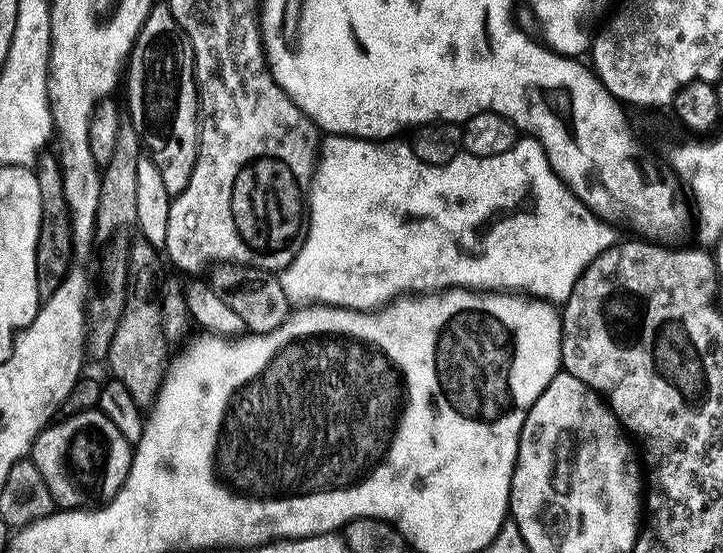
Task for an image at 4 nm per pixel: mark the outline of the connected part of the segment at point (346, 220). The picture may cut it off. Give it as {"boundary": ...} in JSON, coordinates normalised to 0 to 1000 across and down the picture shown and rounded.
{"boundary":[[[454,242],[447,248],[443,262],[443,286],[437,300],[437,315],[432,320],[432,345],[426,349],[426,387],[423,392],[423,410],[426,421],[420,432],[418,452],[412,452],[412,459],[407,467],[407,474],[401,474],[401,481],[396,481],[393,490],[386,494],[385,505],[390,524],[396,524],[396,539],[400,552],[404,553],[458,553],[462,557],[483,557],[491,564],[508,566],[510,561],[526,561],[538,546],[546,544],[549,539],[557,537],[560,532],[598,532],[604,524],[696,524],[703,532],[729,532],[736,539],[746,539],[754,546],[779,546],[788,539],[788,532],[794,524],[794,517],[799,510],[799,503],[808,494],[831,458],[845,448],[853,439],[855,427],[852,420],[835,398],[828,398],[799,356],[791,349],[793,342],[781,333],[779,325],[769,320],[769,309],[761,300],[758,280],[752,275],[752,266],[743,253],[734,250],[715,251],[708,268],[697,277],[683,278],[675,284],[651,282],[638,278],[628,284],[622,293],[617,293],[611,300],[595,300],[589,293],[584,293],[573,278],[568,259],[560,257],[553,250],[538,250],[535,253],[501,253],[497,246],[466,246]]]}

